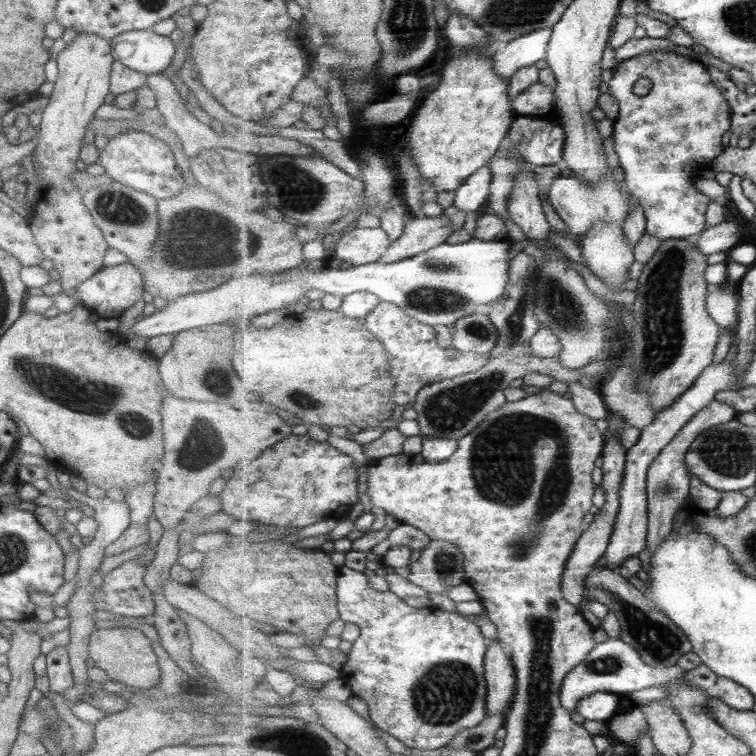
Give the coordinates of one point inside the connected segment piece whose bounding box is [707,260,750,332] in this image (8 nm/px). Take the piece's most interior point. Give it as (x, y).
(724, 306)

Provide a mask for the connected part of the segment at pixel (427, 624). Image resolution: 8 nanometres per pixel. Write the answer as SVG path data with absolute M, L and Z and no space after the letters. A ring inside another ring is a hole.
M343 564L338 580L338 609L341 620L355 623L361 628L361 635L353 642L352 648L348 652L348 659L341 668L341 678L350 686L353 694L362 698L368 706L368 714L372 722L380 729L388 732L407 747L421 748L421 750L435 750L447 746L456 734L462 730L479 726L485 717L488 716L486 709L488 682L486 679L486 652L489 641L484 636L482 628L467 615L457 612L448 612L438 607L413 608L405 604L403 599L388 591L375 591L369 586L369 578L363 572L349 568Z

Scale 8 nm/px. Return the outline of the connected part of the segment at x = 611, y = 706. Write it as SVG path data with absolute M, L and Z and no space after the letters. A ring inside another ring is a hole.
M596 692L589 694L579 702L578 713L587 720L608 722L626 705L624 697L617 693Z

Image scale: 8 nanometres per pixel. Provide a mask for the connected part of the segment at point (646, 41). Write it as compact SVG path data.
M633 38L629 40L625 46L615 50L615 58L618 62L635 58L641 54L653 51L663 51L669 49L673 53L686 56L687 58L693 58L699 60L699 53L694 53L693 48L687 48L687 46L677 46L673 44L671 40L667 38Z

